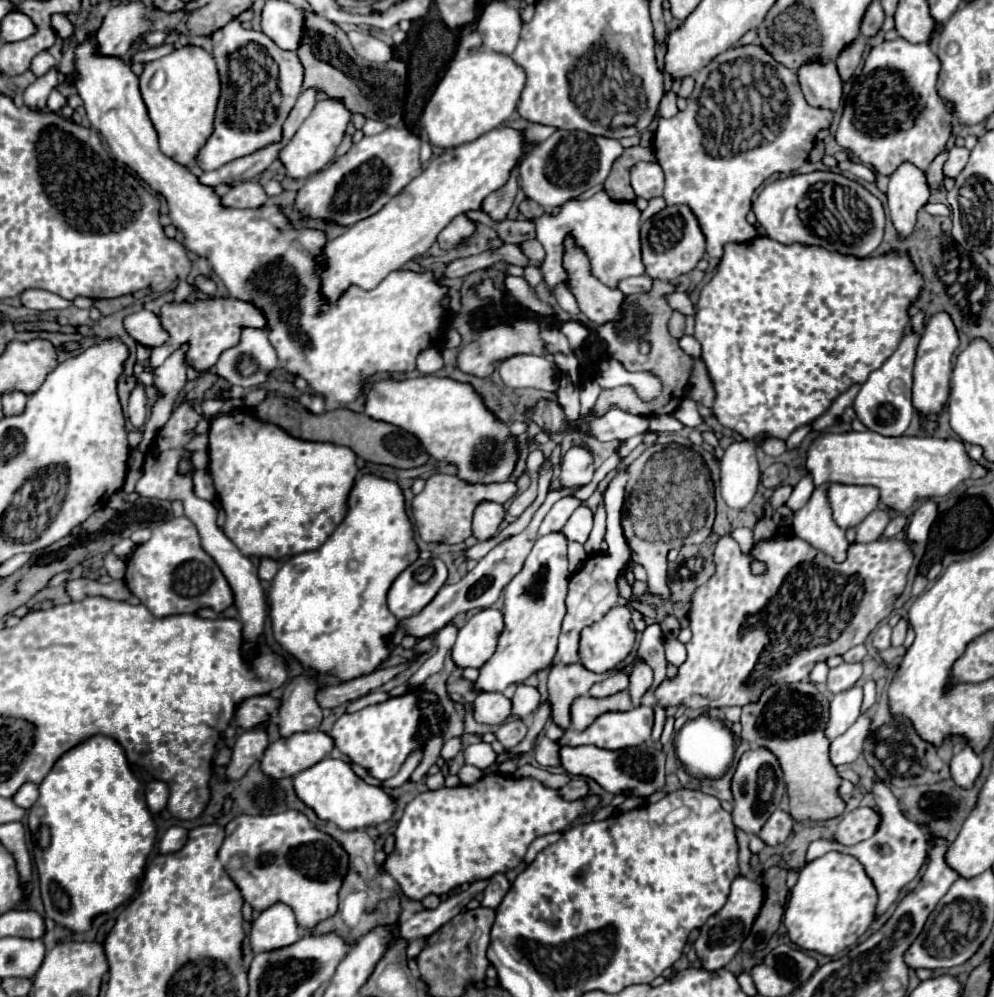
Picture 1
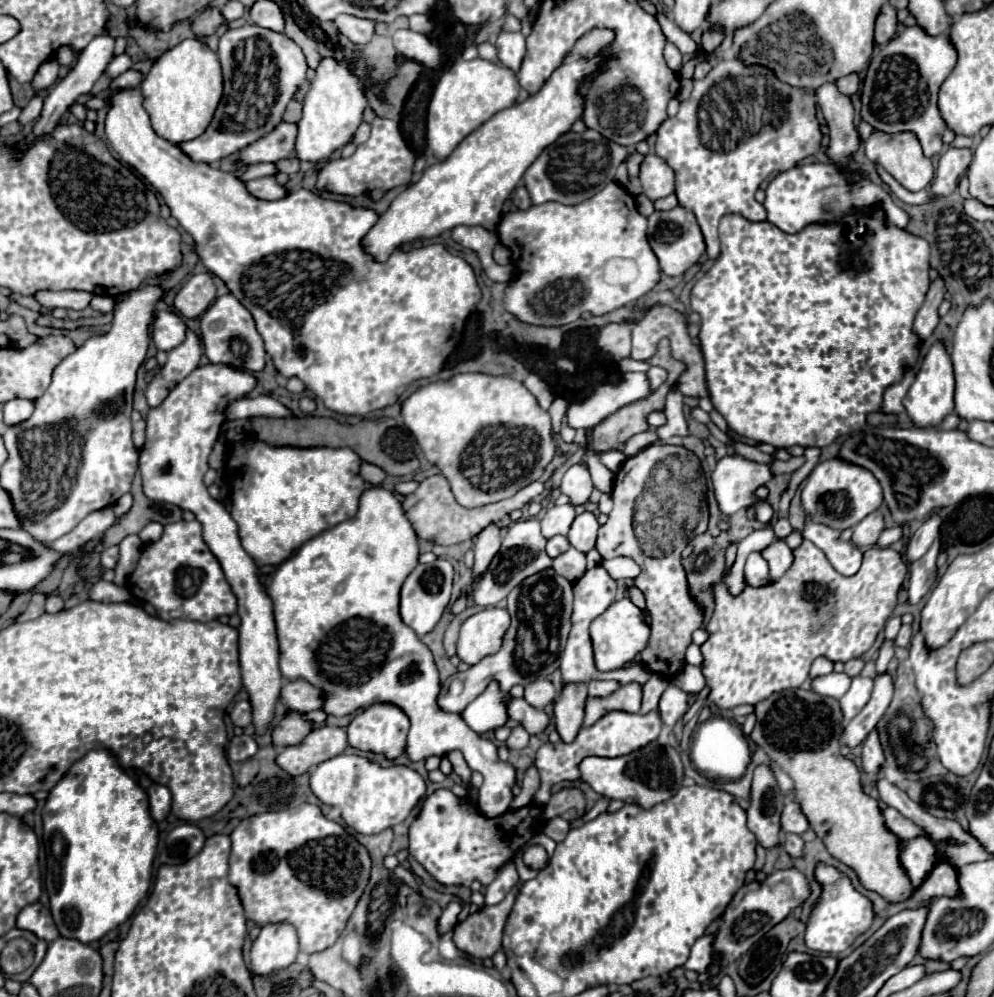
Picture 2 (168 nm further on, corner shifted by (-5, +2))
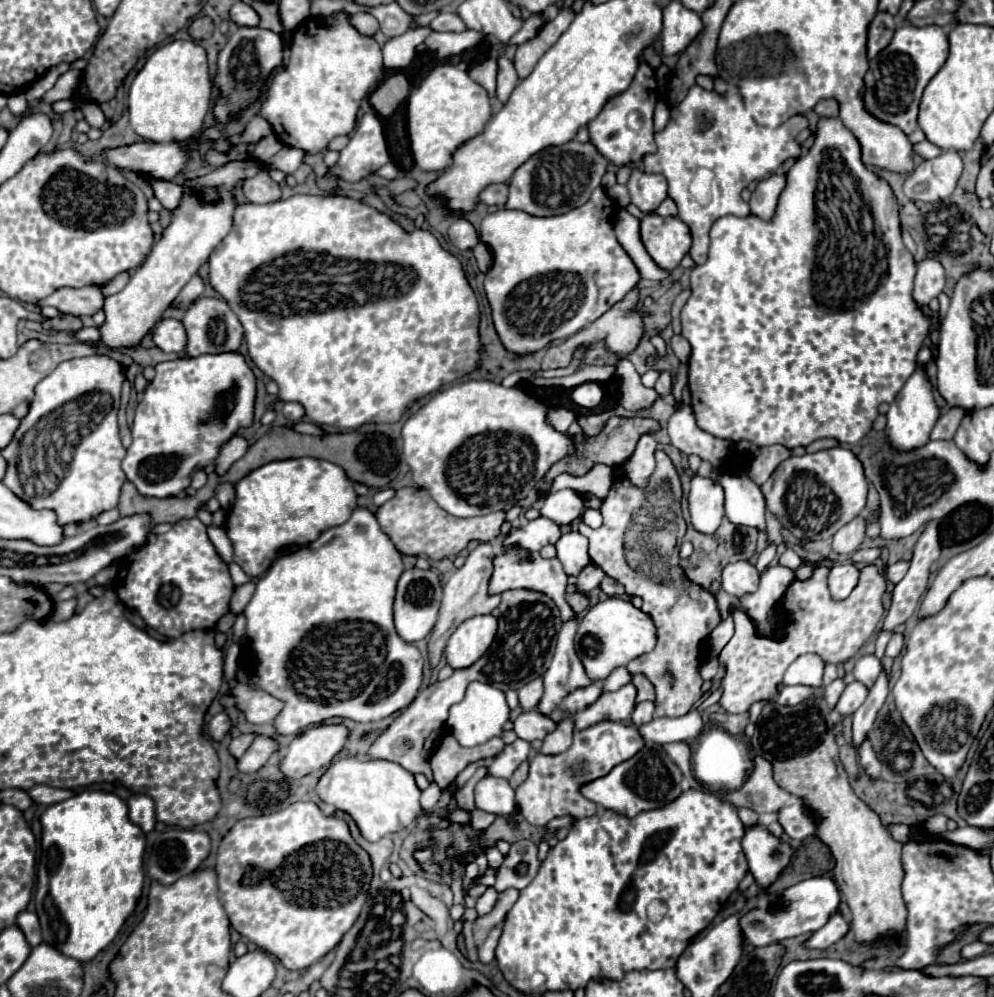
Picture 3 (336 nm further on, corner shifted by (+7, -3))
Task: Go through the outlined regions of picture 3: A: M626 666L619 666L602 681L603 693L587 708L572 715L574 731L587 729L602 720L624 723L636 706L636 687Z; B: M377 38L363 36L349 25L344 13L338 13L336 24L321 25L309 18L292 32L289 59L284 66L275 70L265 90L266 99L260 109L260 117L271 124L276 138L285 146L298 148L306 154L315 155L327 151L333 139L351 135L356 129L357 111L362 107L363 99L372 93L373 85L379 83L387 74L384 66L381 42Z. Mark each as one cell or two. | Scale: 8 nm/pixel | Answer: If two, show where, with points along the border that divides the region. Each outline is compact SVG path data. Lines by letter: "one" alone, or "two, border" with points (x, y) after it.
A: two, border (630, 681), (621, 685), (615, 691), (603, 692)
B: one

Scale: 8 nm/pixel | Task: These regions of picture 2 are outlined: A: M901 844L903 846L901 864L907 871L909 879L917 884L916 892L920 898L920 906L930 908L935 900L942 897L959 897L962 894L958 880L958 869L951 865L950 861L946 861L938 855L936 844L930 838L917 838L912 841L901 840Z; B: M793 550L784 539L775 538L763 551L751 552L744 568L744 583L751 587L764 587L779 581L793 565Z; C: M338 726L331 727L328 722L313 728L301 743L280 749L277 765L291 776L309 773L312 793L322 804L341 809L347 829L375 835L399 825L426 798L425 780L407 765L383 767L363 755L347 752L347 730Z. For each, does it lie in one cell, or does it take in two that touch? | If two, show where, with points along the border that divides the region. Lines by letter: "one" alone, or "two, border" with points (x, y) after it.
A: two, border (939, 856), (928, 873), (921, 881), (916, 883)
B: two, border (760, 552), (766, 561), (771, 582)
C: two, border (347, 752), (336, 754), (323, 760), (308, 772)

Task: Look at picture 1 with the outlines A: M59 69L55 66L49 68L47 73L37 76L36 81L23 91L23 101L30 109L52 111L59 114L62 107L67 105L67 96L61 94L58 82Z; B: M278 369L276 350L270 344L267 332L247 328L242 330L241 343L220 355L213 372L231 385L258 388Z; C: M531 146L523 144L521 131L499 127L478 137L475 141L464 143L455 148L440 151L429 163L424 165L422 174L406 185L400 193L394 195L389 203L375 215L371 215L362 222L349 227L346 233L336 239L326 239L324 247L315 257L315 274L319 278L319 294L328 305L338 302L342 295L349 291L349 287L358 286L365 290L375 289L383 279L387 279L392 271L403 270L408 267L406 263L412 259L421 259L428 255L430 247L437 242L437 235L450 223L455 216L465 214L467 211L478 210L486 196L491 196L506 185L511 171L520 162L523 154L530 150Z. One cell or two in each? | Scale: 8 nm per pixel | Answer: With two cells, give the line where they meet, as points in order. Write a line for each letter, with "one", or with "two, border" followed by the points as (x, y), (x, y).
A: two, border (59, 89), (56, 87), (47, 95), (45, 101), (46, 109)
B: one
C: one

